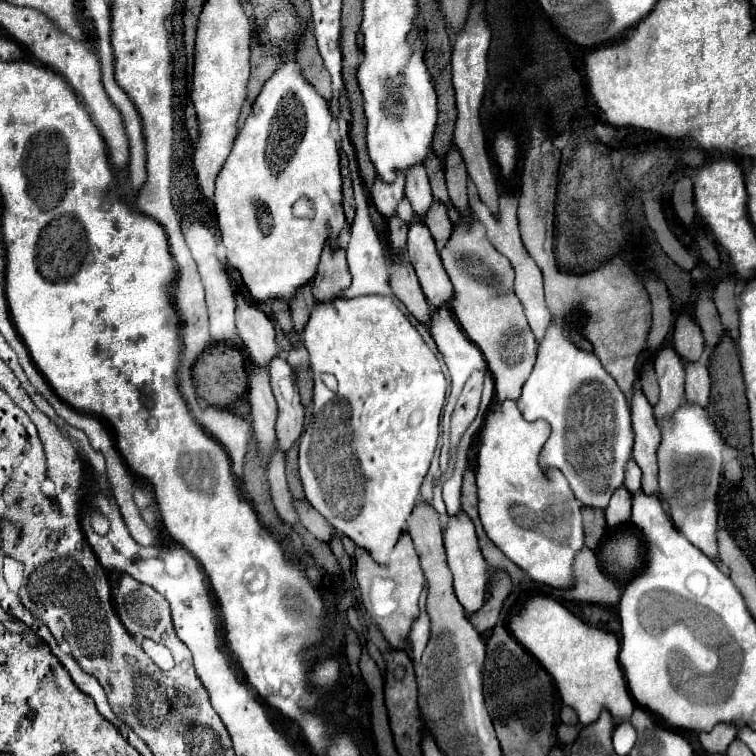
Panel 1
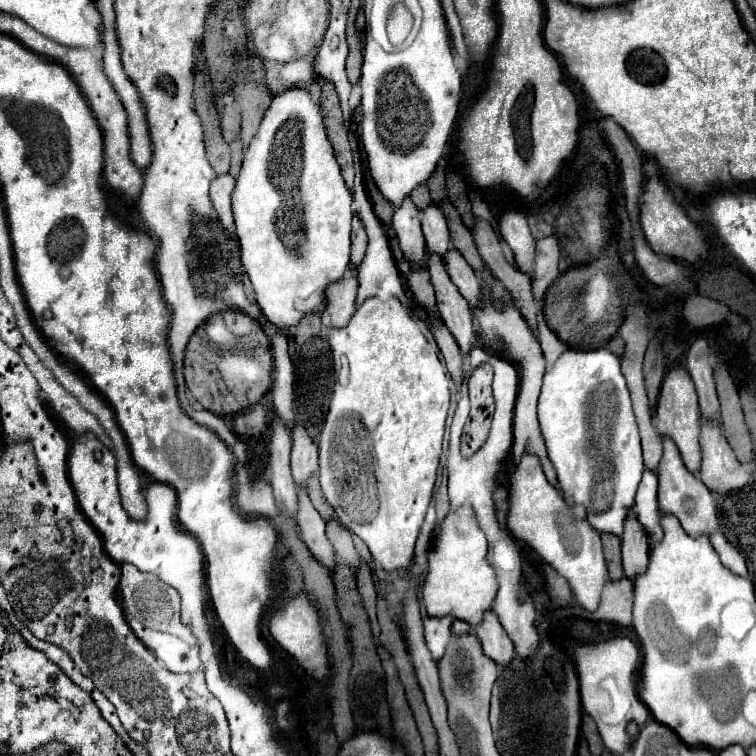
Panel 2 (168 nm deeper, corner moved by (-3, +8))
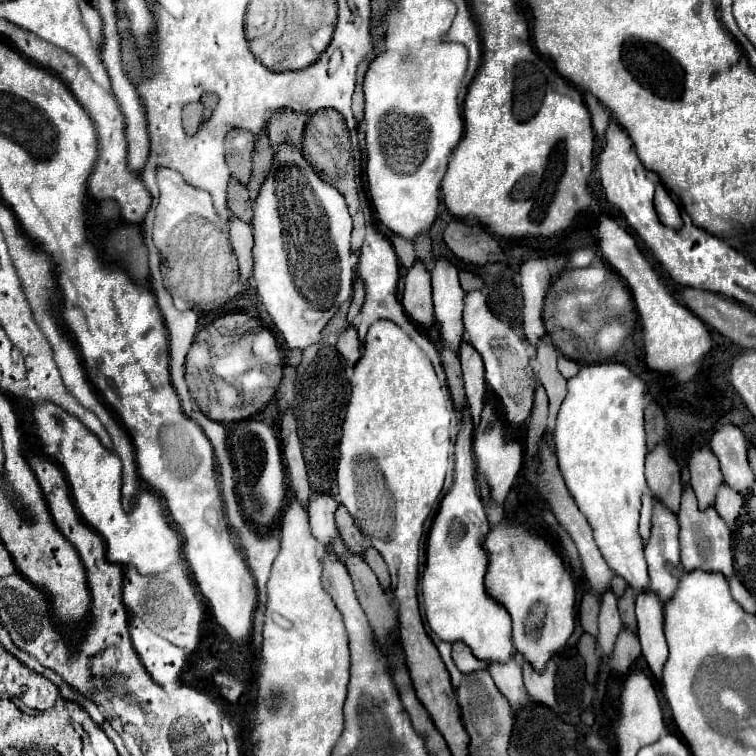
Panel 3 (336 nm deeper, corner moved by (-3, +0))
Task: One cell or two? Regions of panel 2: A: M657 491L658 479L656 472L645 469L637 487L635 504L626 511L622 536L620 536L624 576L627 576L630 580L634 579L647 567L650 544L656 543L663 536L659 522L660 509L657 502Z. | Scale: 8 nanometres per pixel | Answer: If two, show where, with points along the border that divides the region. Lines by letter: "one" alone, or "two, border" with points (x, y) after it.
A: two, border (634, 506), (637, 519), (645, 529), (648, 535), (647, 540), (650, 543)

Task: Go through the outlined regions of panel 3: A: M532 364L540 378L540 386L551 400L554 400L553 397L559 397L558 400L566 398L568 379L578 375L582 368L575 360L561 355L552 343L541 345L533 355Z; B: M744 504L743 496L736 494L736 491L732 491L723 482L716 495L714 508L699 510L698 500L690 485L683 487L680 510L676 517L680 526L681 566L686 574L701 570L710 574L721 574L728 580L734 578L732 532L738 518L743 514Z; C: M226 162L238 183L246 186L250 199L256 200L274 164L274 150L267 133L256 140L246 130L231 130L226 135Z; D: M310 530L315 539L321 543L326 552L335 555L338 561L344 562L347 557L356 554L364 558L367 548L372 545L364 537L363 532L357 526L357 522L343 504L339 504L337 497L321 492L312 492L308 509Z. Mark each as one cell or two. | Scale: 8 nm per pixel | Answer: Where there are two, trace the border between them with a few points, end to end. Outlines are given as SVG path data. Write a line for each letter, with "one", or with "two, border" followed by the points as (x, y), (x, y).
A: two, border (559, 353), (557, 356), (558, 371), (567, 379)
B: two, border (714, 508), (720, 518), (732, 529)
C: two, border (256, 140), (253, 144), (251, 174), (247, 186)
D: two, border (339, 504), (334, 512), (335, 524), (338, 533), (352, 553)

